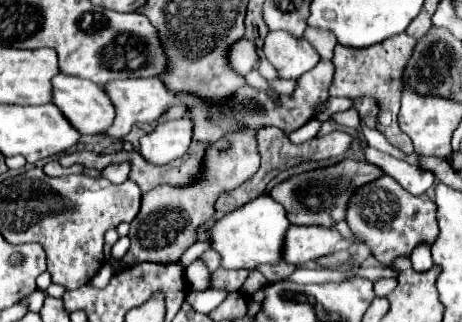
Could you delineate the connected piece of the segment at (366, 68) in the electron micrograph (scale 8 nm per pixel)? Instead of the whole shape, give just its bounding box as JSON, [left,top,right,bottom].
[329,34,416,154]

